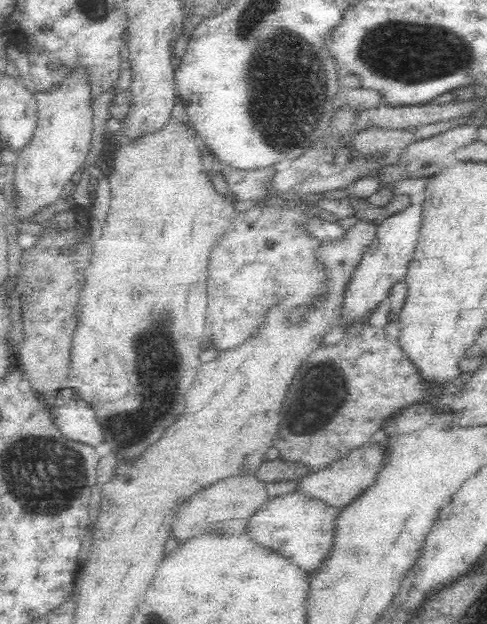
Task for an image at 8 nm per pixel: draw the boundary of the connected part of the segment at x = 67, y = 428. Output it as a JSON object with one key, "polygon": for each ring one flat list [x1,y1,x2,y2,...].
{"polygon":[[75,393,68,403,57,407,54,417,63,435,89,445,102,441,101,426,94,407,78,394]]}

